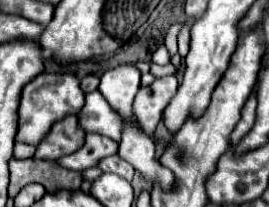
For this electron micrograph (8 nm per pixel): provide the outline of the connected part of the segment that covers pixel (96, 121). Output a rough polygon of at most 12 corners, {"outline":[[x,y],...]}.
{"outline":[[100,93],[86,95],[80,127],[120,141],[124,121]]}

